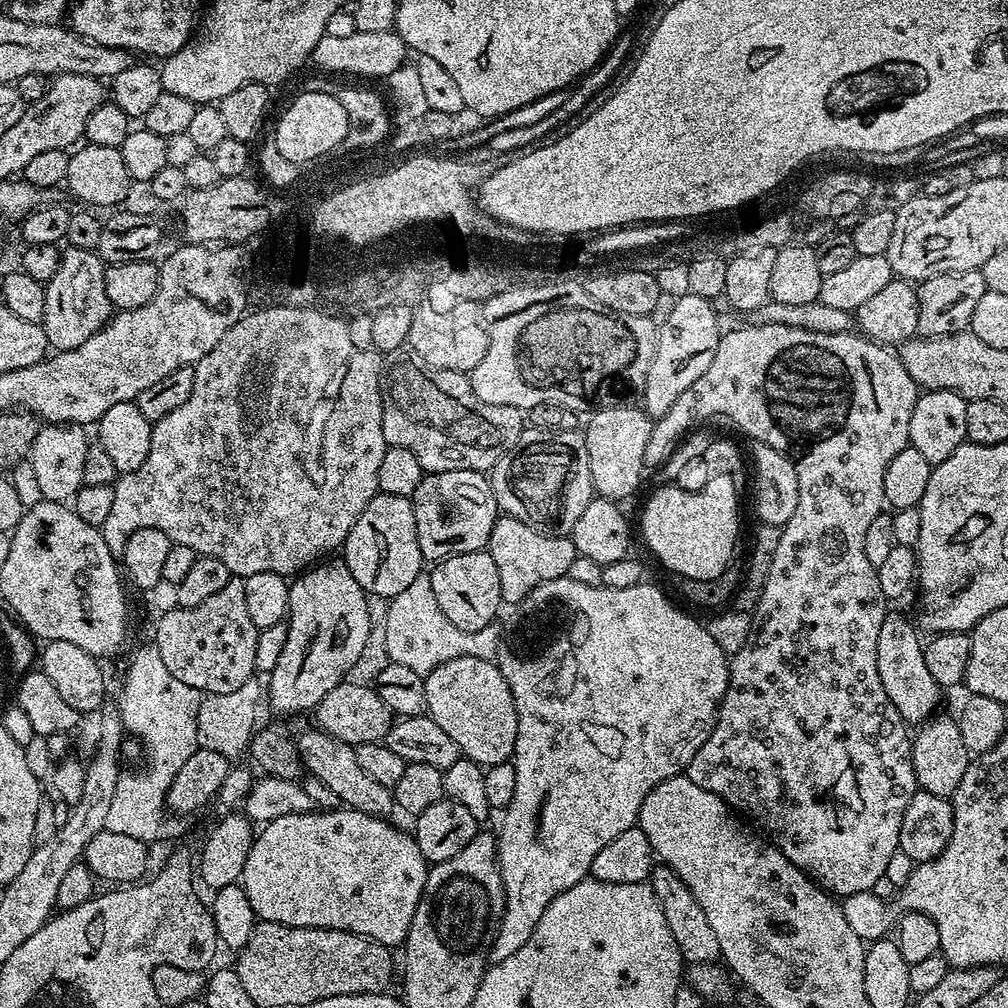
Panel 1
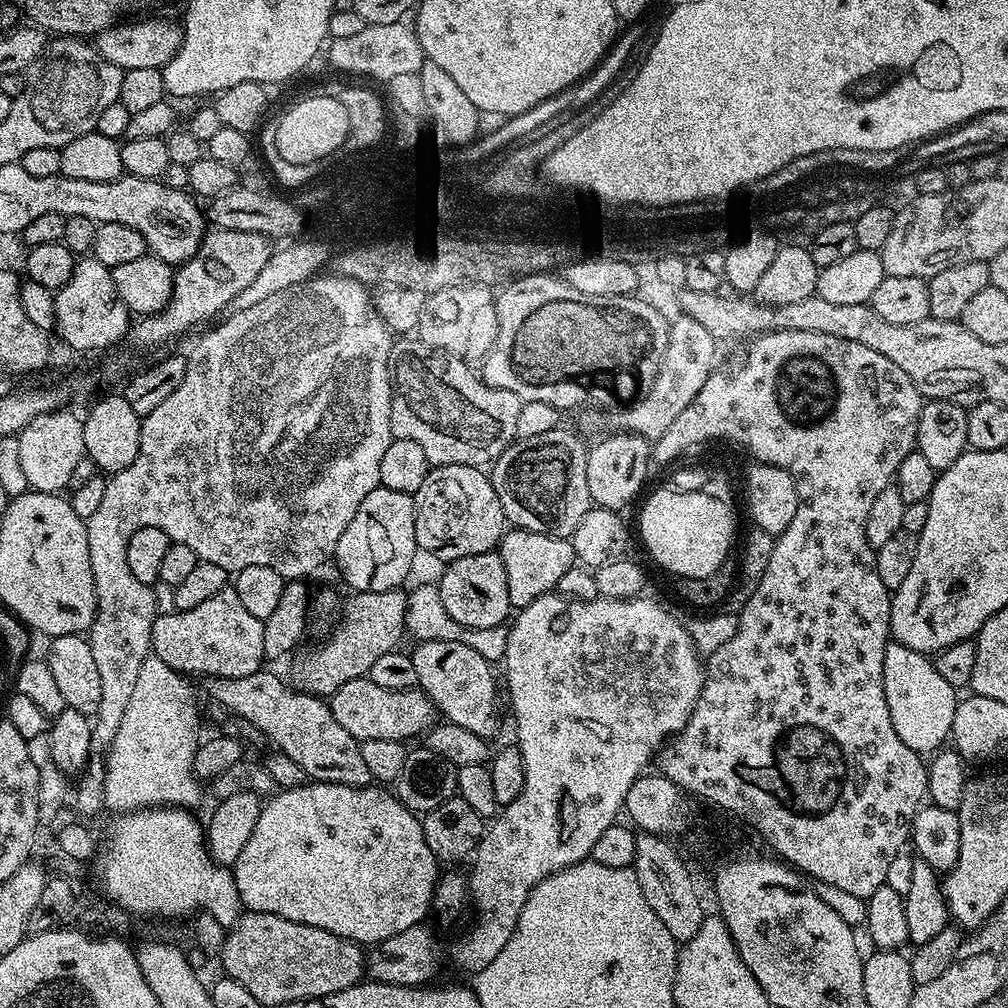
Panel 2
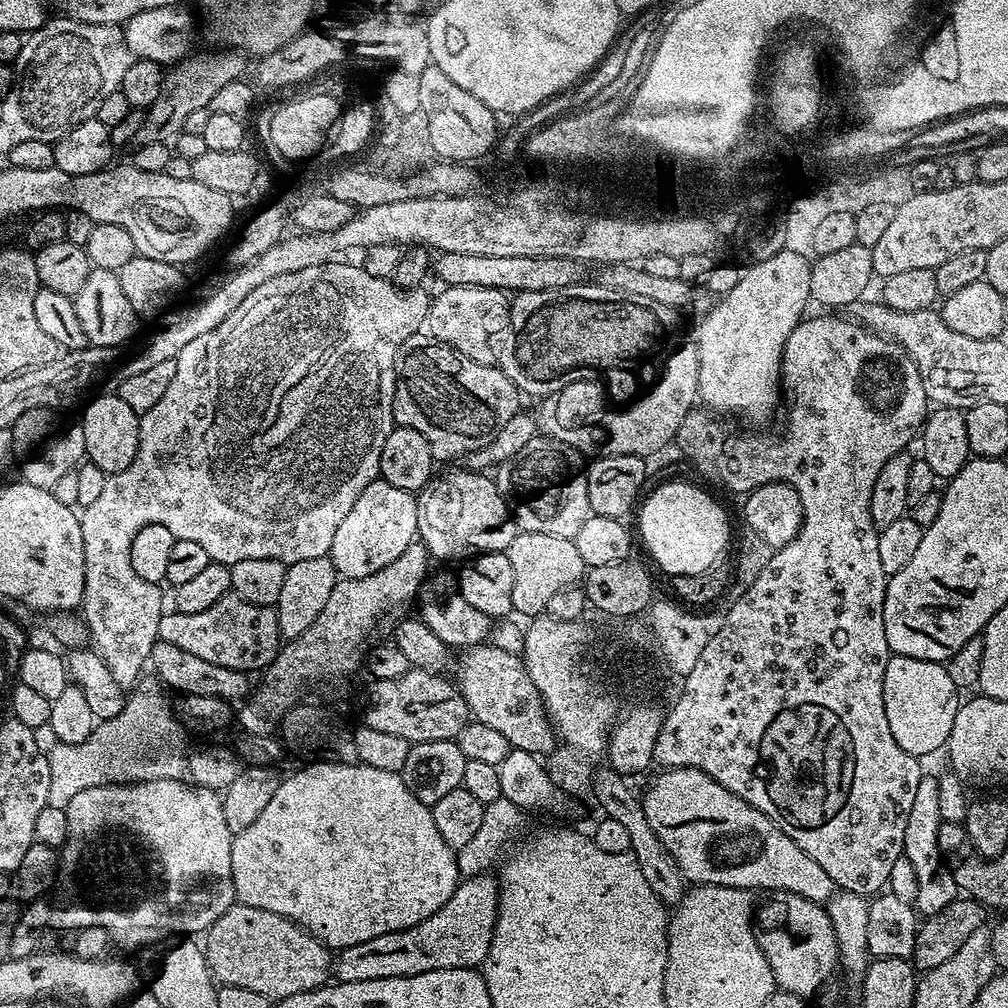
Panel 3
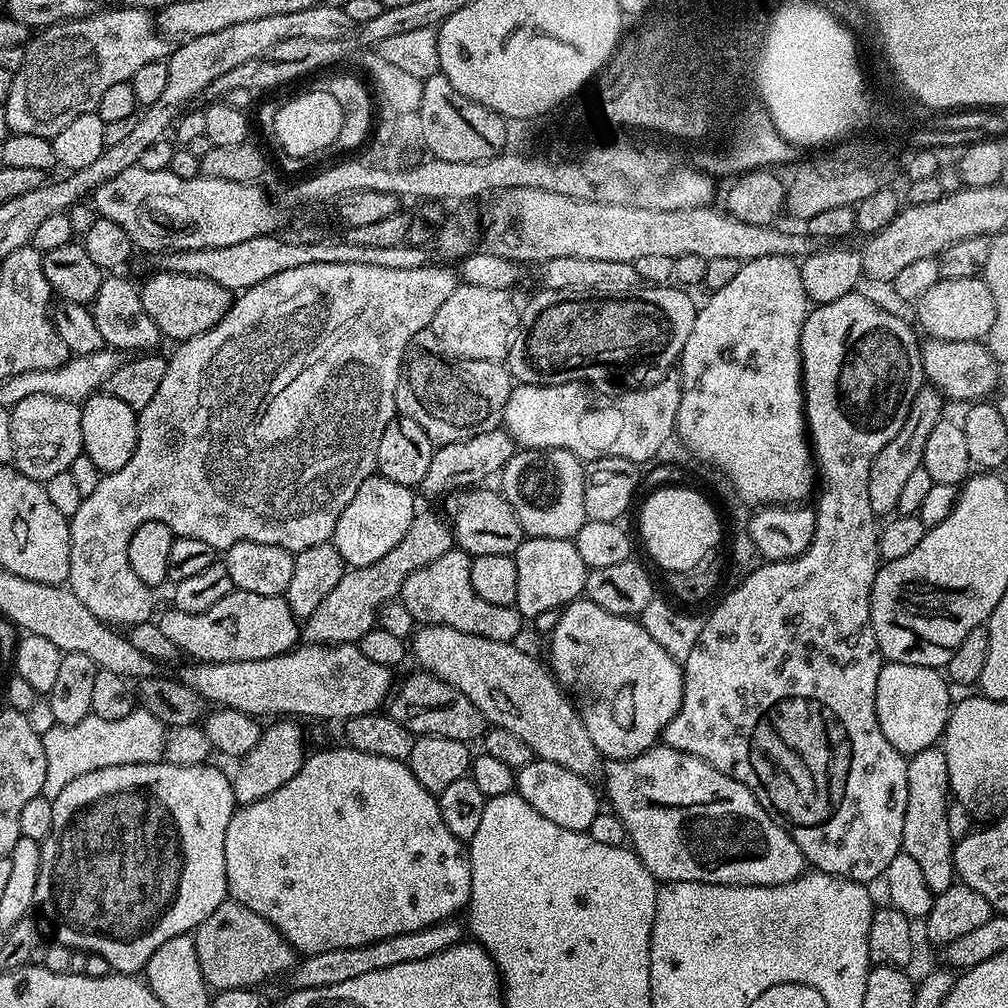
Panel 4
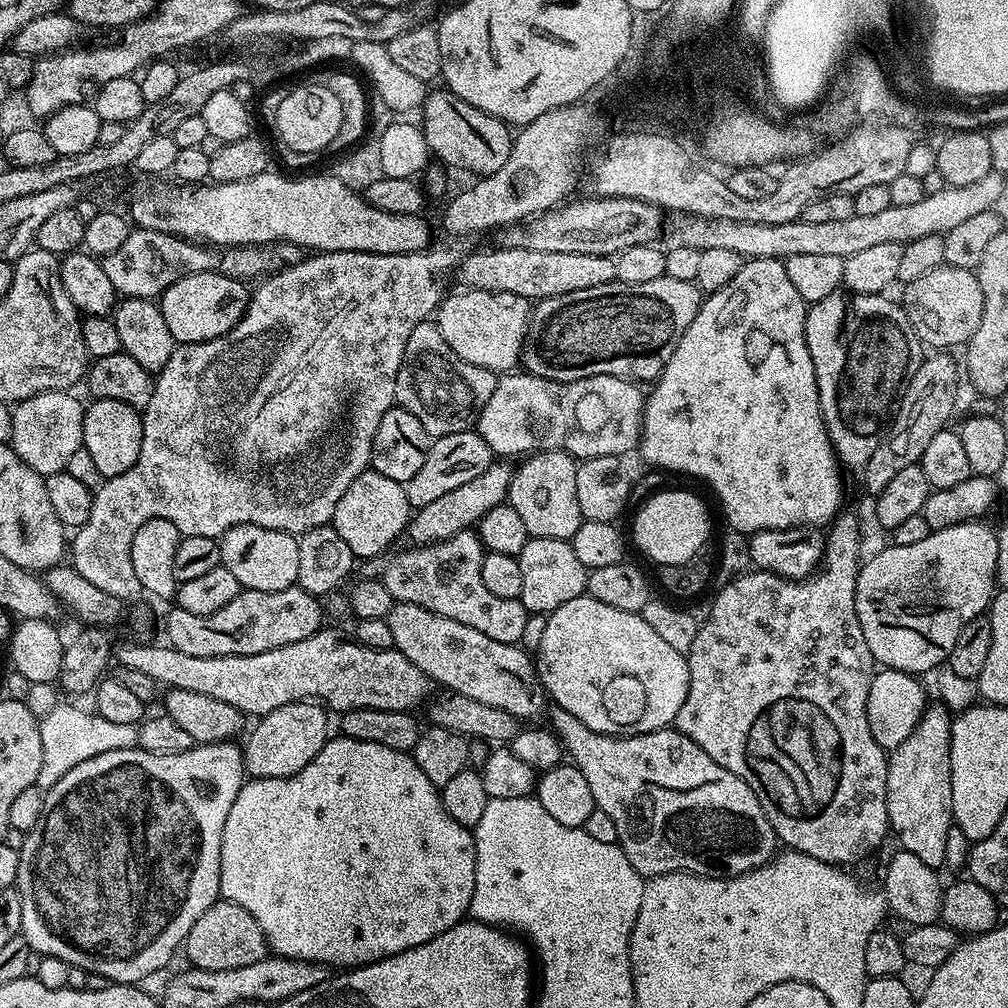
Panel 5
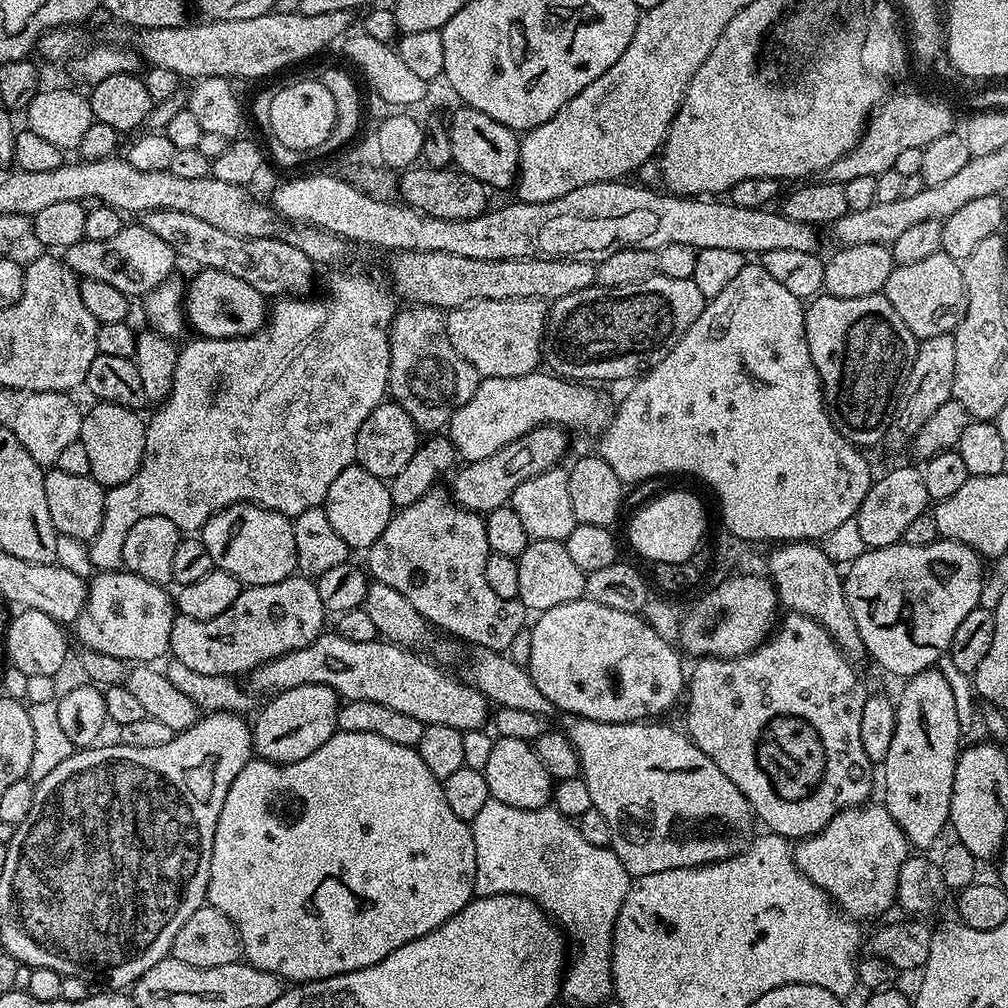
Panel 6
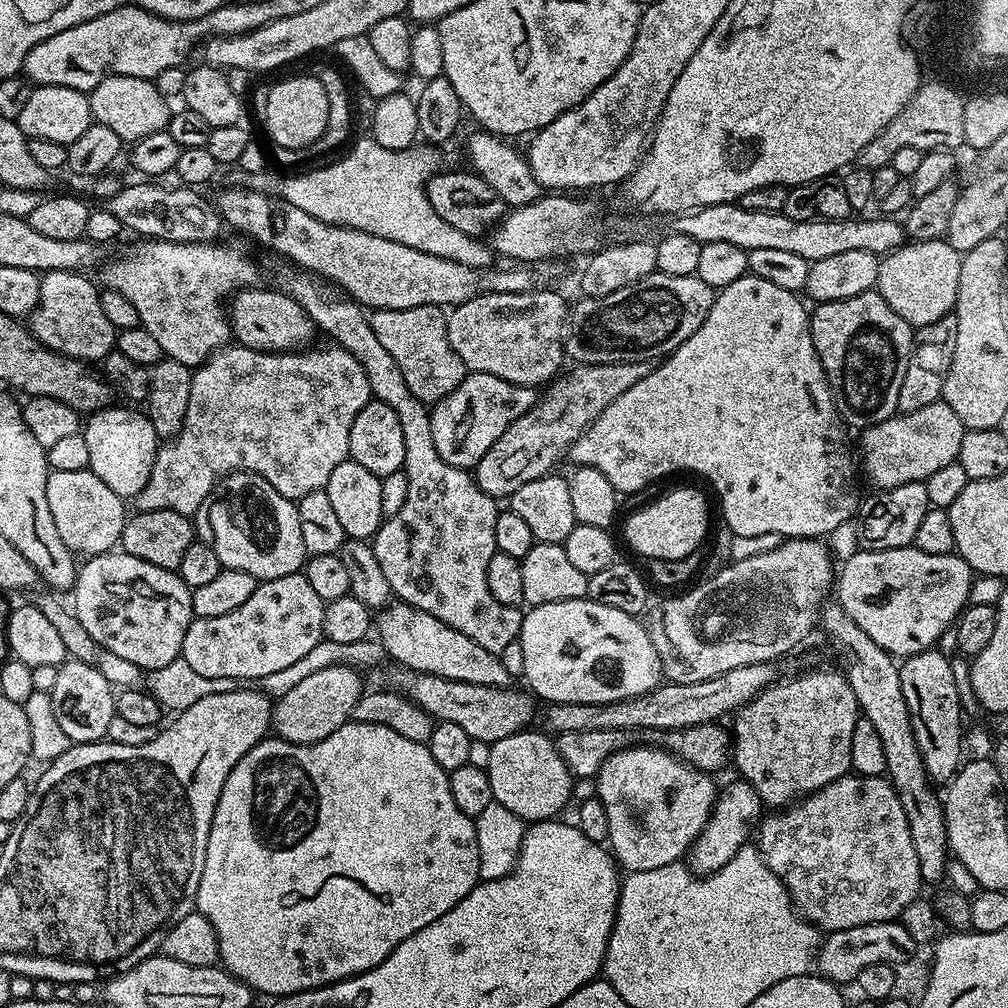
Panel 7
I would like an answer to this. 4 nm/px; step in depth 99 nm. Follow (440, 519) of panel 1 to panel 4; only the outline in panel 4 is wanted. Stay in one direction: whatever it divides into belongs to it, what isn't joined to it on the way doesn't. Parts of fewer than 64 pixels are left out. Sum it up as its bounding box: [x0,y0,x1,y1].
[443,486,526,556]

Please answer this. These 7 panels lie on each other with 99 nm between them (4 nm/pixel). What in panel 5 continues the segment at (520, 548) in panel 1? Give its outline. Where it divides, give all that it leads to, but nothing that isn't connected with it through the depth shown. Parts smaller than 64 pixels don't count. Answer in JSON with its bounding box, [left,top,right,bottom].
[518,536,590,614]

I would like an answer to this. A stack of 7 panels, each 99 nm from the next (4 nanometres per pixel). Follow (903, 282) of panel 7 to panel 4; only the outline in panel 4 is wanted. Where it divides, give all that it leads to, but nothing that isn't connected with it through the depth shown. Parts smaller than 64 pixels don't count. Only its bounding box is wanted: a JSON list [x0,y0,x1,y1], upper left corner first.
[915,276,994,341]

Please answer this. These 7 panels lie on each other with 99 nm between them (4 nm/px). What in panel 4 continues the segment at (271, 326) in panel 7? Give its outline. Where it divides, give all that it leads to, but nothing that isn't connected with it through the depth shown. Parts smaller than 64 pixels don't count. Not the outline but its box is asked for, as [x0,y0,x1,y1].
[139,270,234,342]

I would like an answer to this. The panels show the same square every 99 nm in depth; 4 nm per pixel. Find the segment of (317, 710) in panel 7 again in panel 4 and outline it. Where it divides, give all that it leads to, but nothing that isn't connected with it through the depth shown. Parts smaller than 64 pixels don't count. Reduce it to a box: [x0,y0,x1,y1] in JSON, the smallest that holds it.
[231,718,306,806]

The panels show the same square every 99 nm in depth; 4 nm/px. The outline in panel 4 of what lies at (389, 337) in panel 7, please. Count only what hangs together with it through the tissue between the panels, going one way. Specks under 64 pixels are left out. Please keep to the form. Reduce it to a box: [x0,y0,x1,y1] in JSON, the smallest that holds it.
[396,330,514,445]

